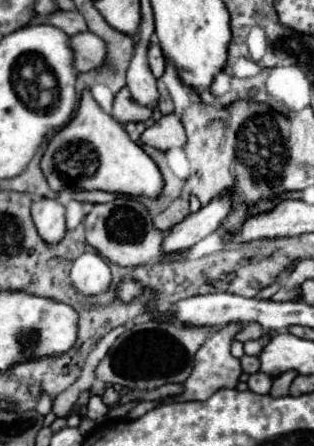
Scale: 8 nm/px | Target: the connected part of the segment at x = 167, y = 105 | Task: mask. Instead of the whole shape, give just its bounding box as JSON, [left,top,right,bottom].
[157,79,173,115]

